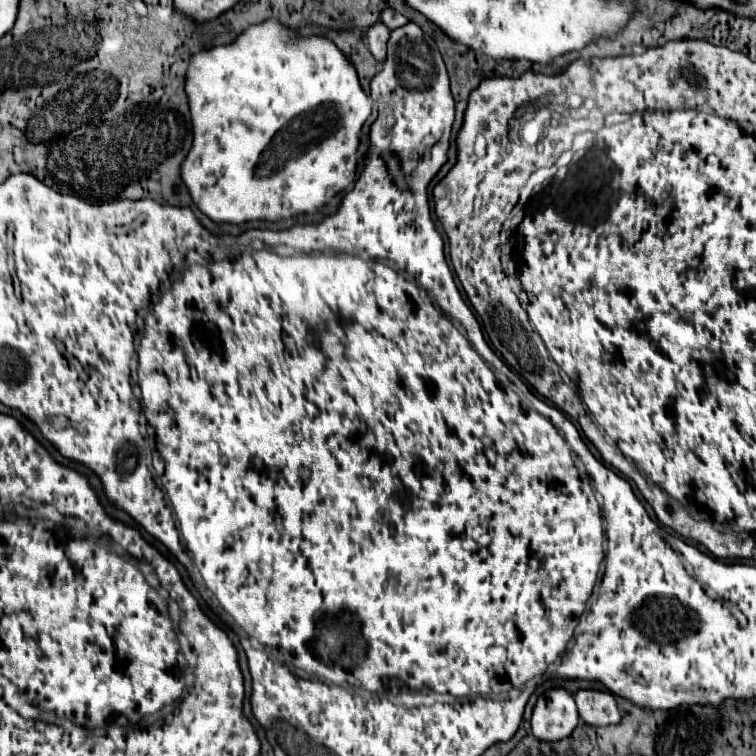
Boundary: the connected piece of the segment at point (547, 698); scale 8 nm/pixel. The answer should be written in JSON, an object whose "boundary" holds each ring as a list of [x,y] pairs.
{"boundary":[[[550,688],[536,700],[532,712],[532,734],[538,740],[560,740],[572,734],[580,716],[574,702],[574,696],[562,688]]]}

